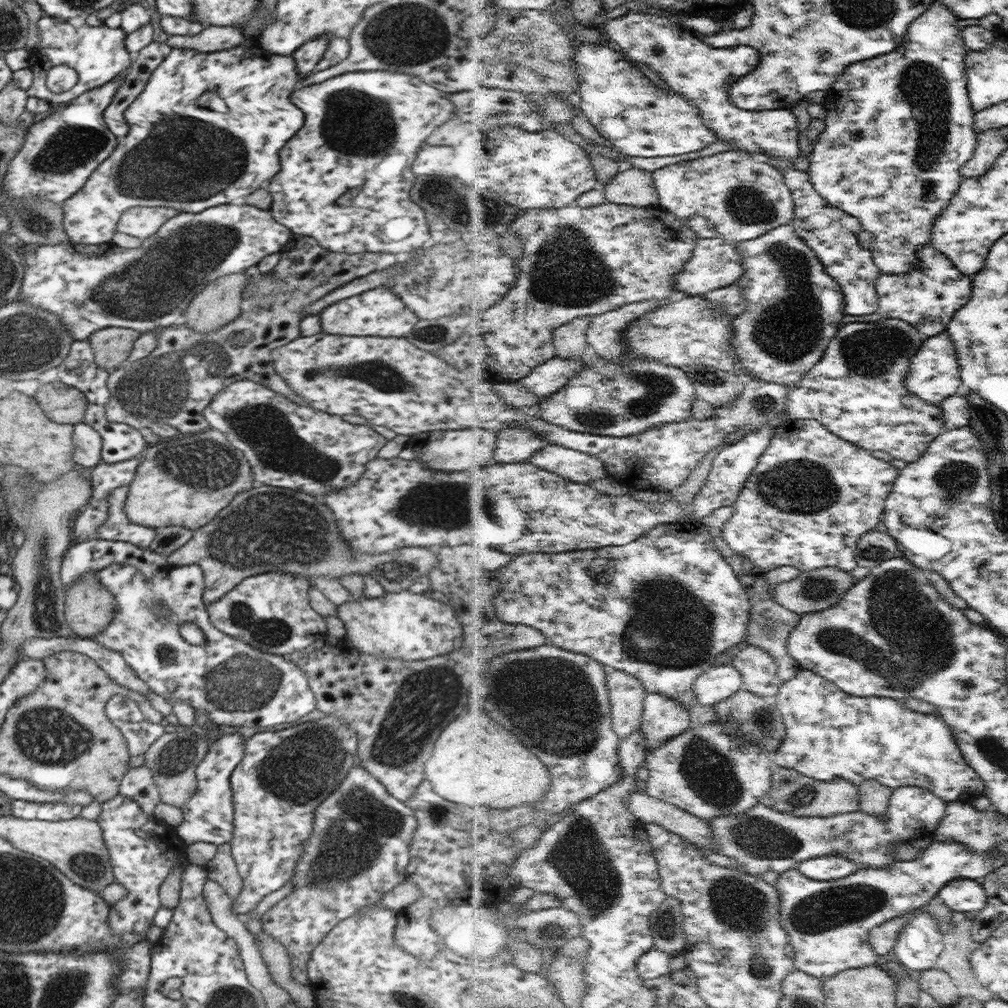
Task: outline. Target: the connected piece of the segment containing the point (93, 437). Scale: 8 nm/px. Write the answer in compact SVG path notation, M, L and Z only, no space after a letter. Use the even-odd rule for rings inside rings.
M79 422L73 425L74 454L73 461L86 469L91 469L102 462L102 439L89 424Z

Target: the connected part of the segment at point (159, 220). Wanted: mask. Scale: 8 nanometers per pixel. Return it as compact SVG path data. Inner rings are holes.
M138 206L122 213L117 231L143 241L150 238L167 220L179 213L175 208Z

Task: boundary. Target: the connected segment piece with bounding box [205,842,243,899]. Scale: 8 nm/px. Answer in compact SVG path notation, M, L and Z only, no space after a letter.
M229 842L217 845L216 855L205 867L208 872L207 878L217 882L231 899L241 894L243 880L234 862Z

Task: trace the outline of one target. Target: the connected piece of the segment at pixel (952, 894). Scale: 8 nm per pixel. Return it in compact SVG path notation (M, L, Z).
M961 878L946 883L938 891L940 899L952 912L972 912L986 906L987 896L984 887L976 879Z

